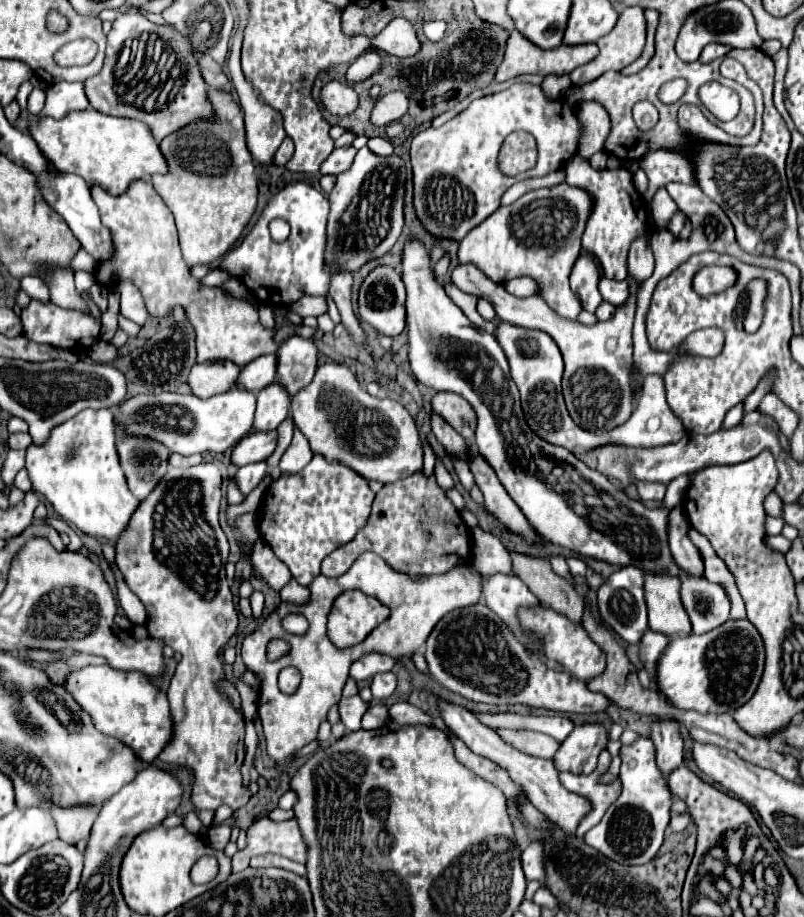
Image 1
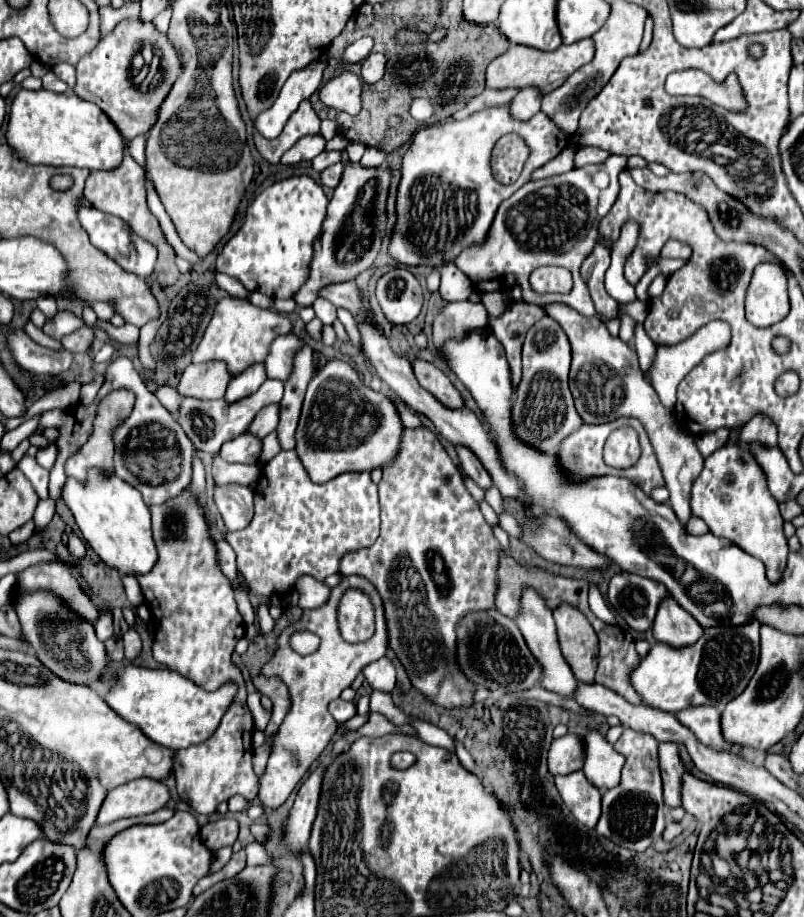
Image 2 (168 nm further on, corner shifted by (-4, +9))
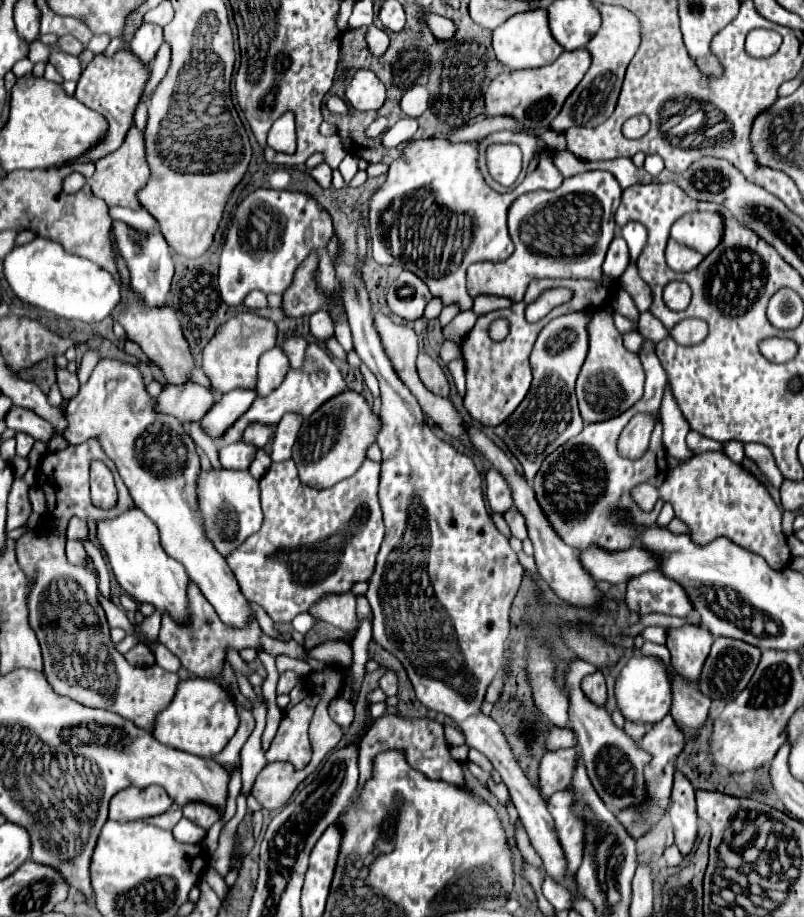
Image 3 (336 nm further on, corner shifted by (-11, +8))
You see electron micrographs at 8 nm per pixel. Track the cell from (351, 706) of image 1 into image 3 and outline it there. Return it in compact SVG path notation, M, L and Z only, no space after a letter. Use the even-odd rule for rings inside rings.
M336 698L332 704L330 704L330 716L332 720L342 726L344 730L352 724L354 720L354 704L350 700L344 700L344 698Z

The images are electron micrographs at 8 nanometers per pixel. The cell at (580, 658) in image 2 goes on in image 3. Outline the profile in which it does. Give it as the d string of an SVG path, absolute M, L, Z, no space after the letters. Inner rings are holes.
M600 672L588 674L582 680L582 690L594 704L604 706L604 702L606 702L606 682L604 682L604 676Z

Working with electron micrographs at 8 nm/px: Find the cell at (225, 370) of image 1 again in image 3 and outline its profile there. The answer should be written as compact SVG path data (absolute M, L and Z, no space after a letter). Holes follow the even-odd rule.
M186 382L182 386L168 384L164 392L156 398L158 410L180 418L184 424L202 420L214 402L216 396L212 394L212 390L196 382Z

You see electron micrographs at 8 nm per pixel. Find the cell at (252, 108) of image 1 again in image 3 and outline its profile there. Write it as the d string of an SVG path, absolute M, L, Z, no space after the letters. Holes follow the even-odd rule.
M284 112L268 132L268 146L278 152L294 154L296 150L296 132L294 132L294 114Z

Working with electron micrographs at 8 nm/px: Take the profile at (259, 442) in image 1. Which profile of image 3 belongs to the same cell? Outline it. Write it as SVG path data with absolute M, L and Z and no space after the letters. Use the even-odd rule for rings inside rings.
M236 442L220 448L220 462L228 470L248 470L258 448L246 442Z

